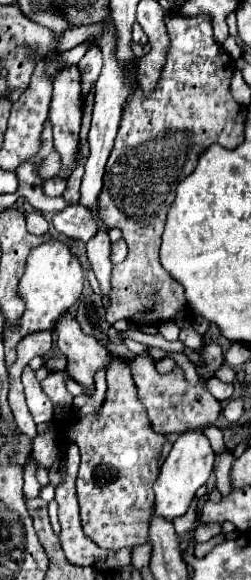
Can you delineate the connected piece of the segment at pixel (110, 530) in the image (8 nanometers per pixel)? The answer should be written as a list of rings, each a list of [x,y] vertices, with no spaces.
[[[113,355],[113,361],[105,367],[107,371],[107,393],[99,413],[75,417],[73,423],[65,427],[67,437],[81,449],[81,465],[77,473],[77,499],[81,507],[81,523],[87,537],[91,537],[99,547],[123,549],[147,543],[147,523],[153,505],[153,483],[159,475],[159,455],[165,443],[165,435],[153,431],[147,409],[137,397],[137,385],[131,375],[131,365],[125,357]]]

